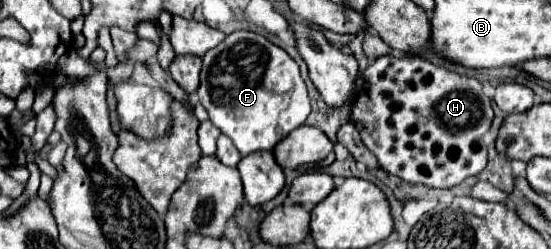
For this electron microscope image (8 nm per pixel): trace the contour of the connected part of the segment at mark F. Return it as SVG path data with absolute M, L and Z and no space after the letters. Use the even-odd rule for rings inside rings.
M252 31L230 33L202 57L198 95L210 121L232 139L242 157L260 149L274 149L290 131L304 125L310 113L308 91L296 61Z

